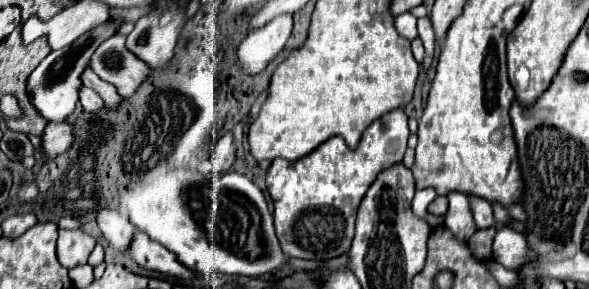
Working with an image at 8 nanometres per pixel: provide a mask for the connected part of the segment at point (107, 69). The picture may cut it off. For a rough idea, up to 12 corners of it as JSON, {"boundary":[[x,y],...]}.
{"boundary":[[125,37],[103,41],[91,69],[131,99],[153,69],[127,49]]}

